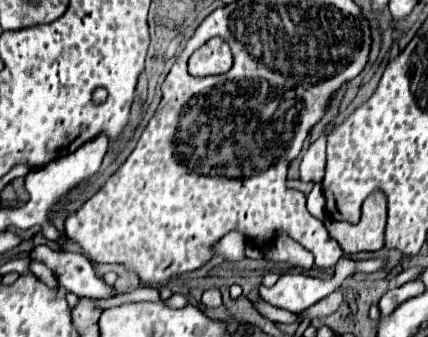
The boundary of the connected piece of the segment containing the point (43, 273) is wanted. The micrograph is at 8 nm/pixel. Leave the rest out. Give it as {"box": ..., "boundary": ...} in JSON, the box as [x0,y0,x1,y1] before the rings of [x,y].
{"box":[29,260,57,288],"boundary":[[[31,260],[31,264],[29,264],[29,270],[41,280],[41,282],[45,282],[49,288],[57,288],[57,279],[53,274],[53,271],[49,270],[49,268],[45,268],[43,264],[39,264],[39,266],[35,266],[35,260]]]}

